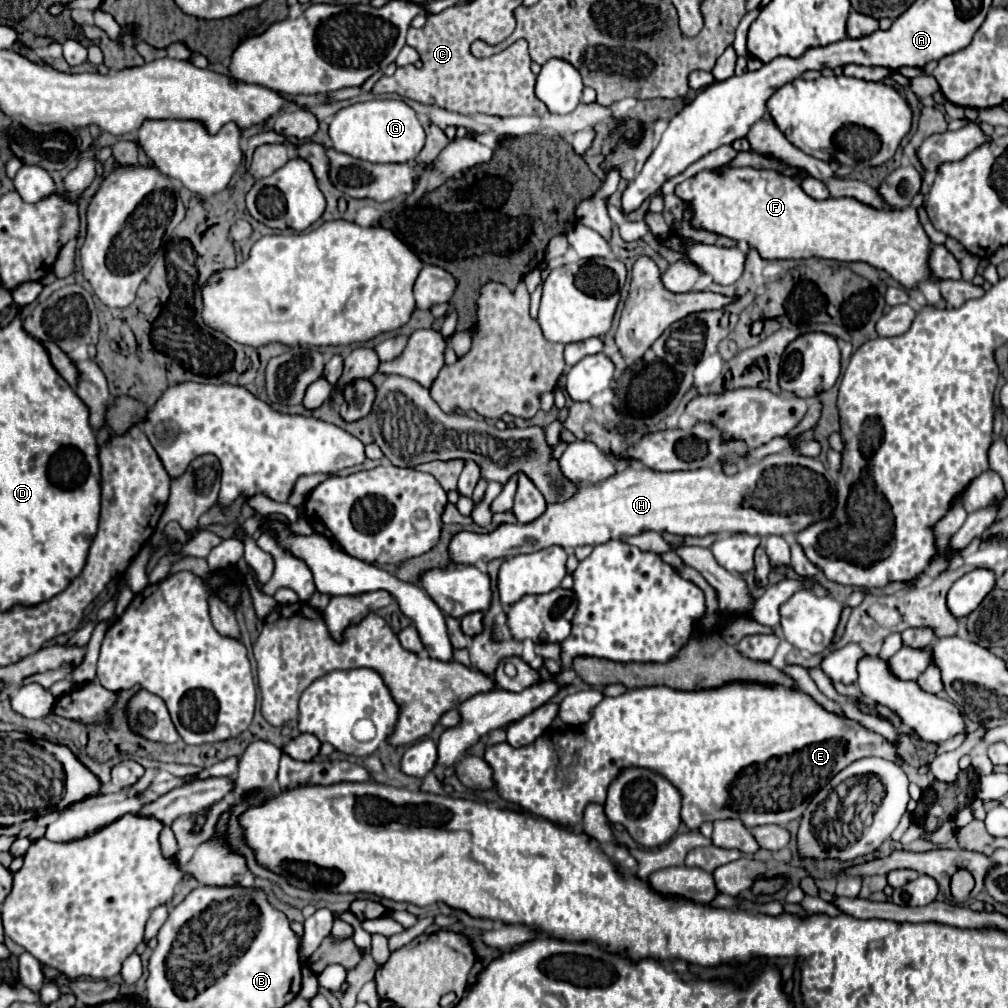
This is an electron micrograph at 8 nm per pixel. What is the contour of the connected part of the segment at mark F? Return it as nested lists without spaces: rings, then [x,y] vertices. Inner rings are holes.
[[[720,166],[712,170],[698,172],[696,176],[680,182],[676,186],[676,196],[690,206],[692,212],[692,228],[702,228],[714,232],[718,236],[726,236],[732,240],[744,240],[748,246],[756,248],[760,258],[764,260],[782,260],[782,258],[832,258],[842,262],[868,262],[874,268],[886,270],[896,282],[904,288],[912,288],[922,280],[930,278],[928,270],[928,256],[930,256],[930,238],[926,236],[920,220],[918,220],[918,206],[924,202],[924,196],[918,194],[914,202],[904,210],[878,210],[866,204],[860,204],[852,198],[828,198],[828,200],[814,200],[810,198],[800,184],[784,176],[776,170],[764,168],[730,168]]]

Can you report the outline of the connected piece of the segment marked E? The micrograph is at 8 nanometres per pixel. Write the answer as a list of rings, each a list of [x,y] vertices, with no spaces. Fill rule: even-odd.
[[[732,682],[722,688],[696,692],[680,692],[666,686],[628,690],[616,698],[604,698],[592,710],[590,722],[586,724],[568,726],[566,730],[548,728],[532,744],[520,748],[512,748],[508,742],[490,746],[486,748],[484,760],[492,768],[494,788],[504,800],[562,826],[580,824],[584,806],[590,802],[604,804],[606,790],[620,770],[628,766],[648,768],[678,788],[684,806],[684,824],[698,830],[702,822],[720,818],[736,818],[746,828],[762,824],[786,826],[790,820],[802,816],[808,804],[808,782],[828,782],[842,768],[864,756],[880,756],[898,762],[896,748],[886,742],[886,738],[864,730],[850,718],[826,712],[802,690]],[[608,726],[610,732],[618,736],[604,736]]]

